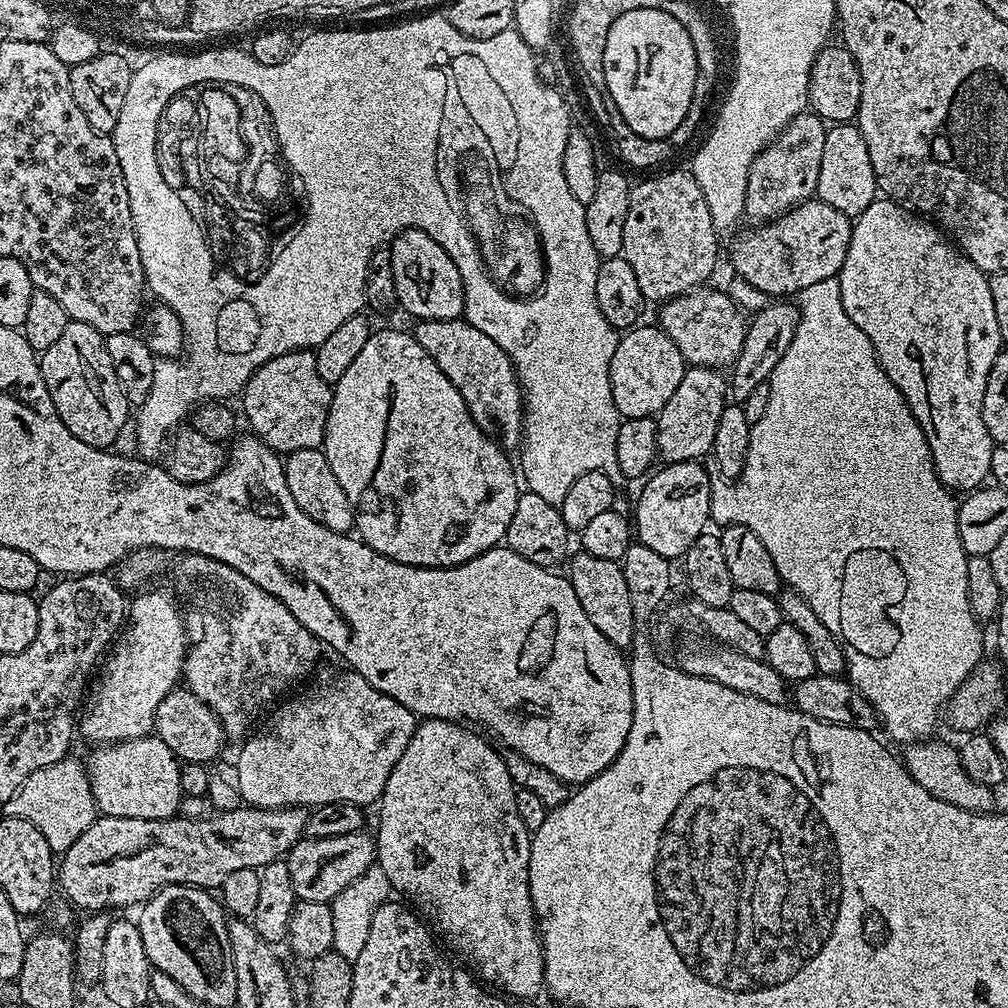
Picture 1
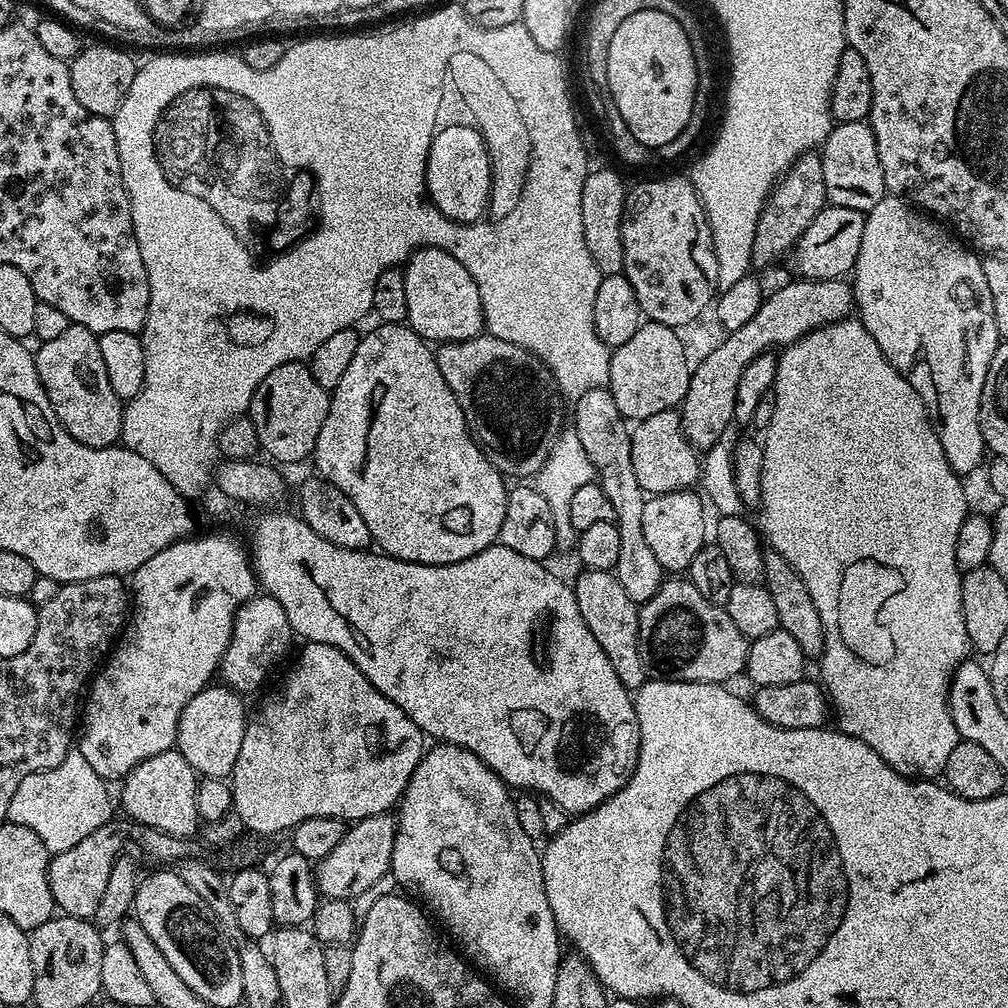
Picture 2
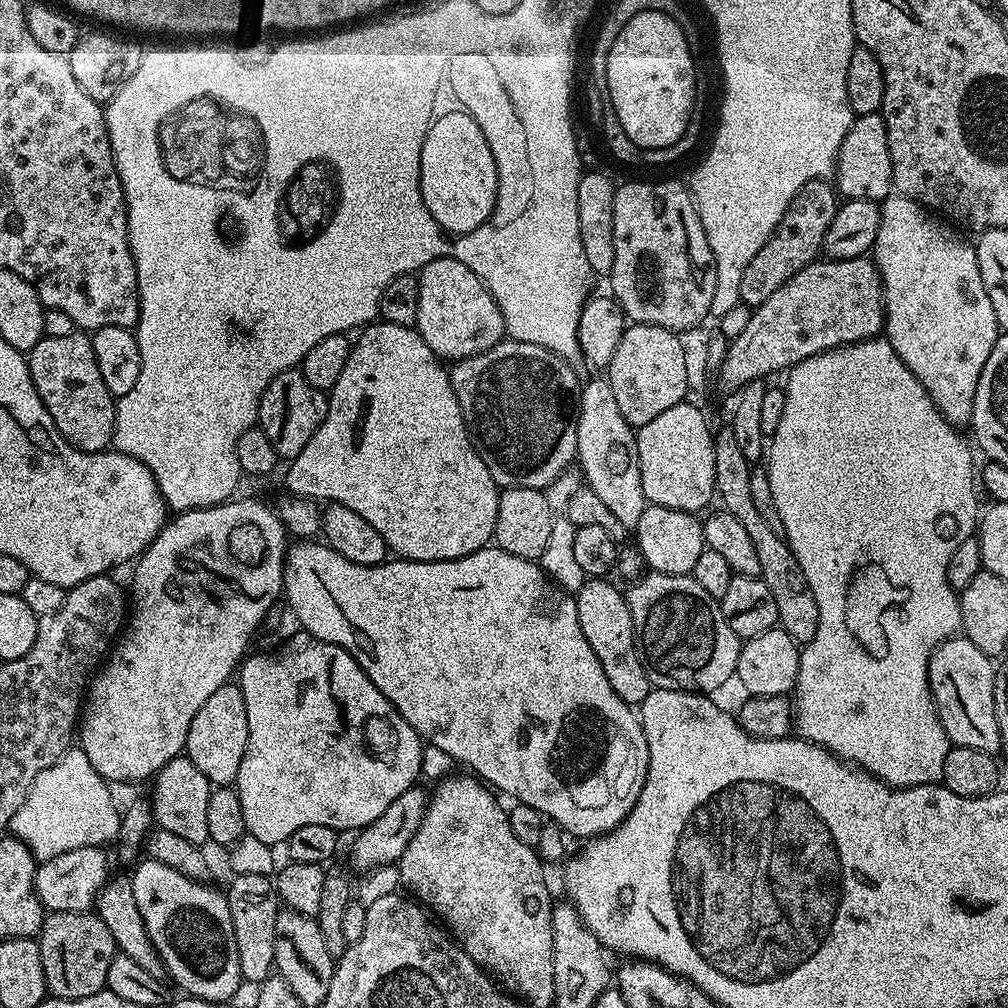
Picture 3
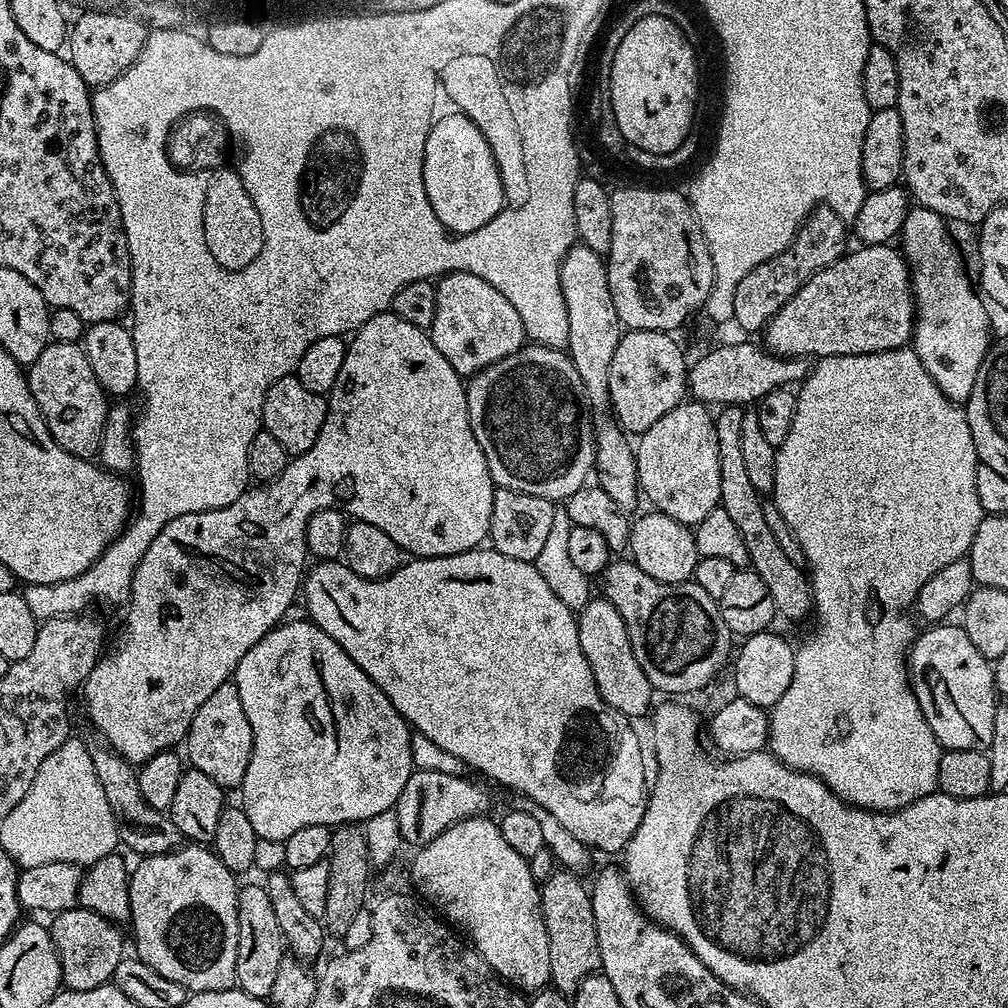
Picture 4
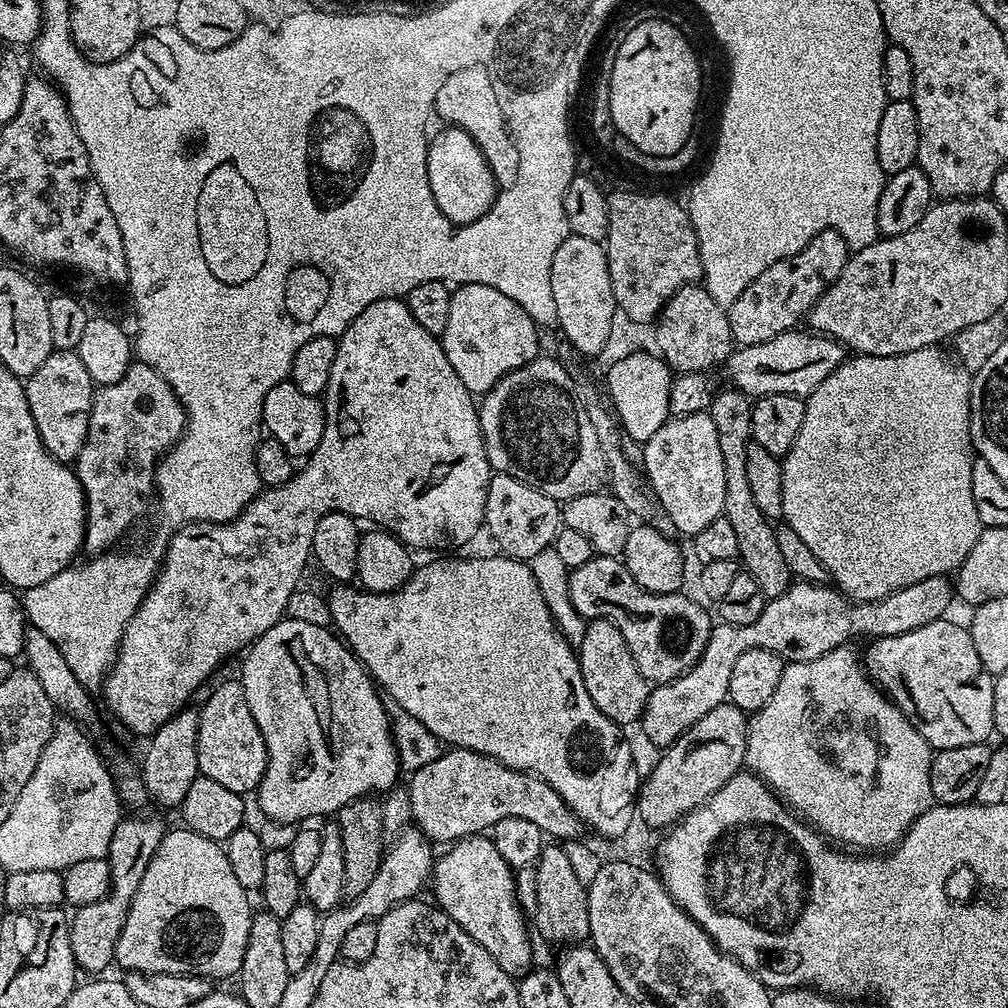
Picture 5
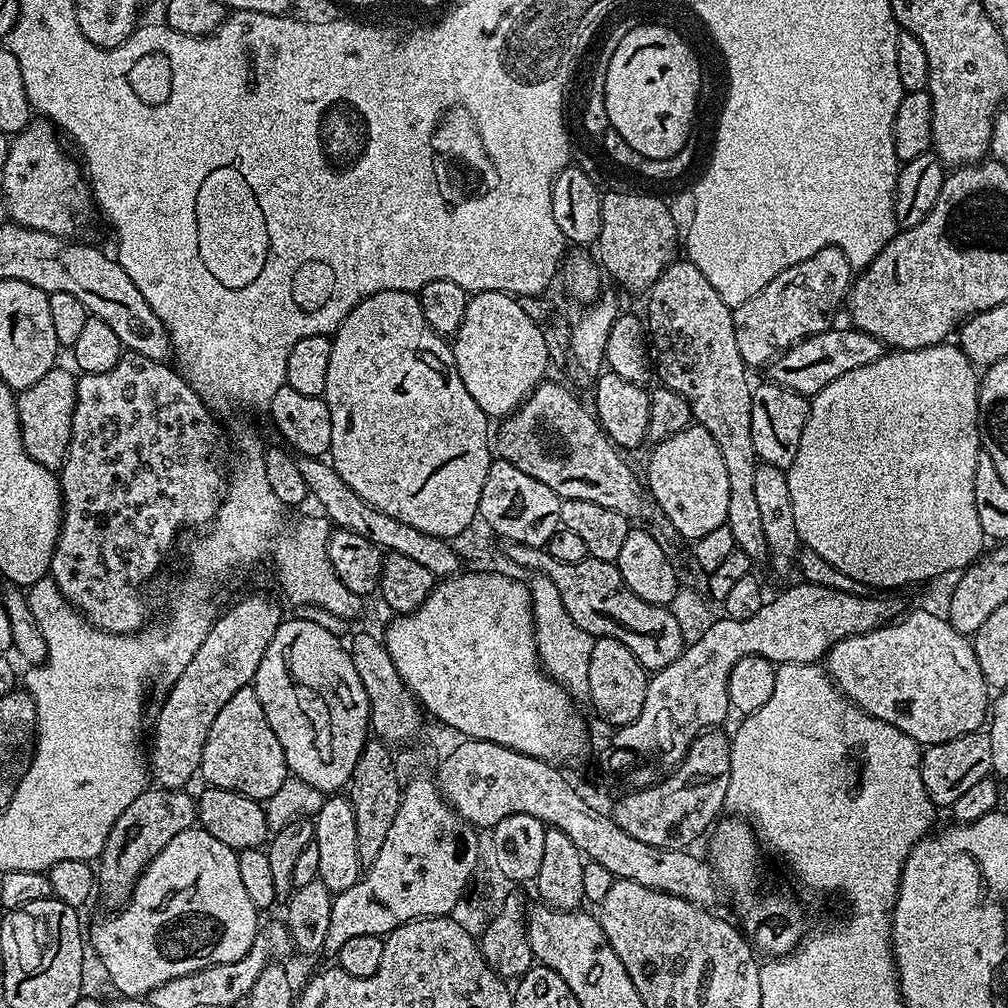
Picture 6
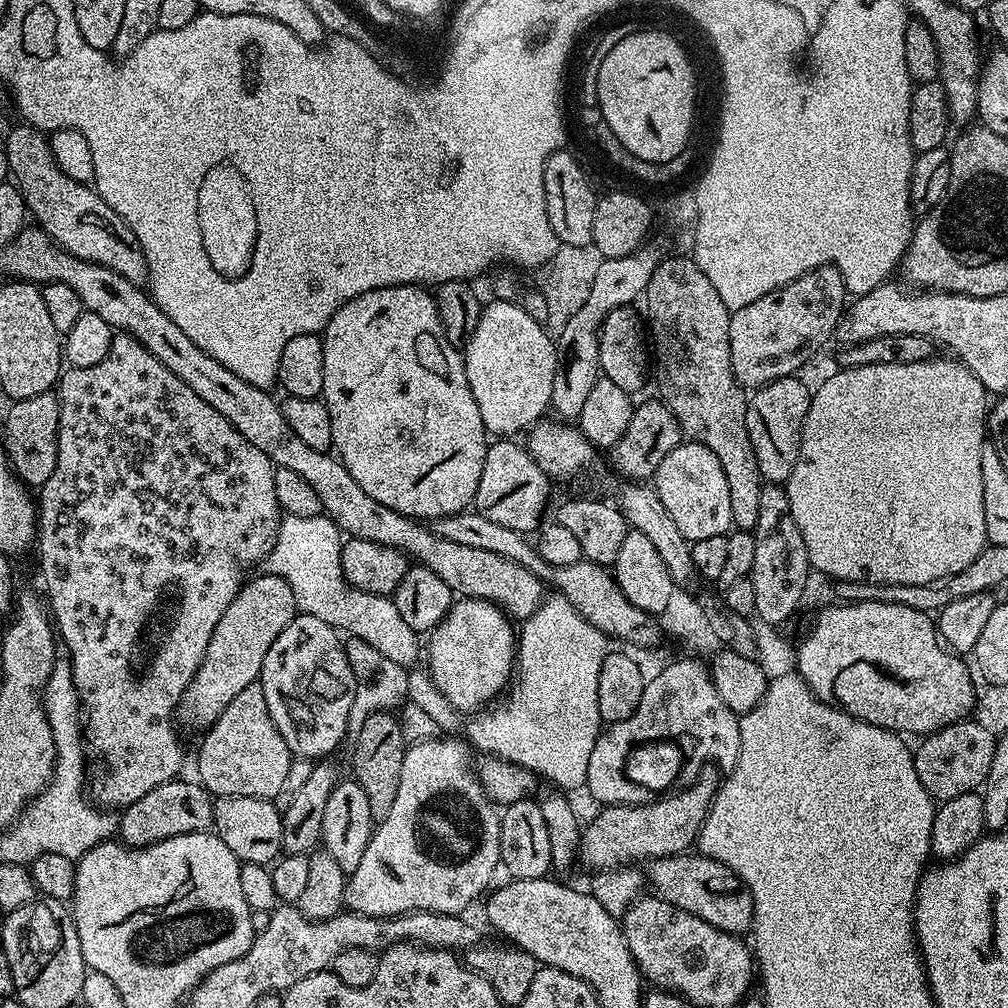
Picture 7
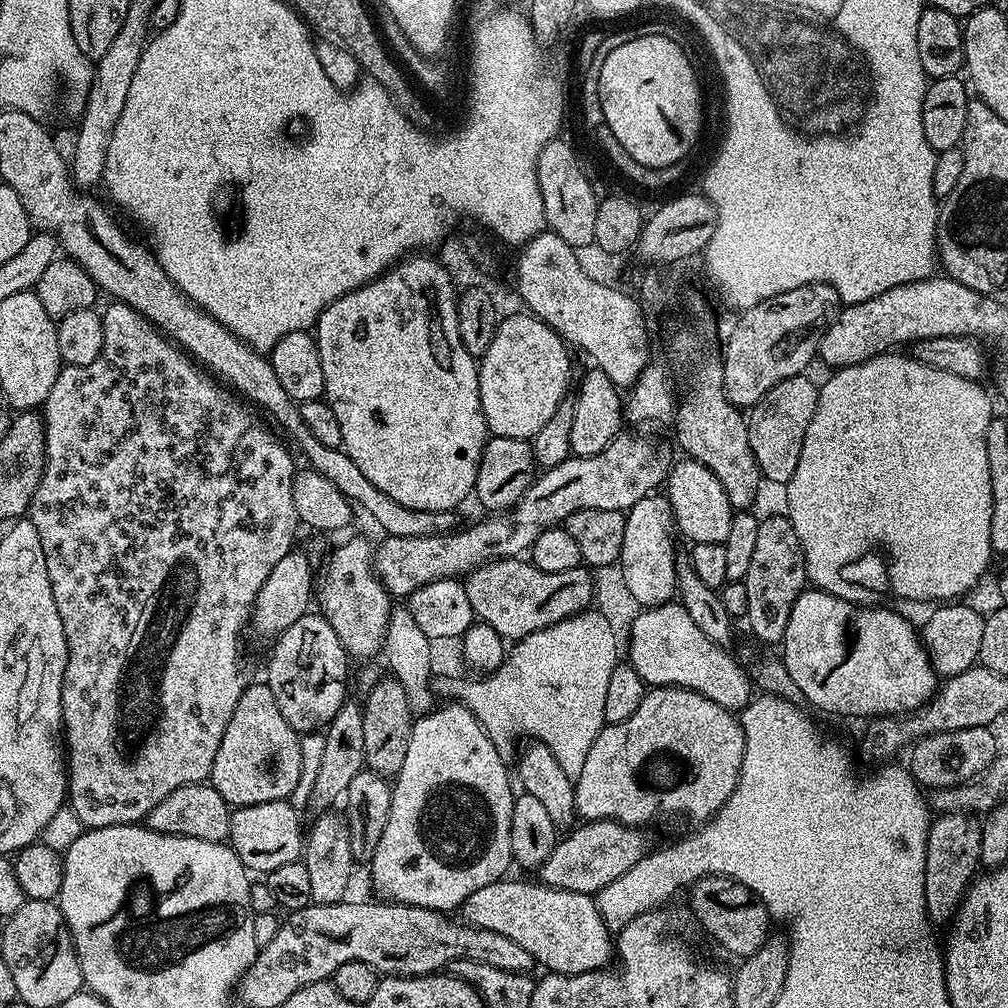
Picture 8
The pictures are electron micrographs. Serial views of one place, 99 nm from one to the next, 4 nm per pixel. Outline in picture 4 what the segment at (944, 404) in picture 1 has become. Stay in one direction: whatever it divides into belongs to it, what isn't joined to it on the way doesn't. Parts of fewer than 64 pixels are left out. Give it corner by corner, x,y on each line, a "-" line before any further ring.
909,207
904,225
900,227
898,244
910,269
914,301
910,347
930,378
934,378
942,394
946,394
949,400
964,402
974,390
980,363
987,356
990,347
989,305
974,287
973,277
972,280
968,277
964,260
947,227
949,225
944,217
934,210

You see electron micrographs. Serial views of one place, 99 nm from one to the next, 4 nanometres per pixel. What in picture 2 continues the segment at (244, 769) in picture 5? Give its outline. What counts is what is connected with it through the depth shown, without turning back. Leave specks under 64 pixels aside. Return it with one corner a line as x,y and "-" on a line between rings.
206,686
182,710
178,718
175,751
190,762
192,769
201,777
209,776
219,780
231,777
234,762
238,762
238,750
242,750
242,738
246,723
244,704
239,695
227,686
212,688

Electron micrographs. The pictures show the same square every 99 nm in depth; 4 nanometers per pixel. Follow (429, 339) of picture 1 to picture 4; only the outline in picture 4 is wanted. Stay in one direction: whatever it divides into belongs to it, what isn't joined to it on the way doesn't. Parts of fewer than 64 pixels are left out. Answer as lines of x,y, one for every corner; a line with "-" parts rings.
535,342
519,348
514,354
486,366
481,372
477,372
466,384
466,406
470,414
470,430
474,430
474,438
478,438
478,446
482,446
482,454
486,454
486,466
492,475
492,483
496,488
509,488
522,494
534,494
538,498
546,498
553,502
567,501
574,490
585,487
584,480
593,471
596,463
596,445
594,443
594,424
588,421
588,412
584,409
583,400
586,399
584,383
578,378
578,370
574,370
574,362
568,356
567,351
558,348
548,348
544,344

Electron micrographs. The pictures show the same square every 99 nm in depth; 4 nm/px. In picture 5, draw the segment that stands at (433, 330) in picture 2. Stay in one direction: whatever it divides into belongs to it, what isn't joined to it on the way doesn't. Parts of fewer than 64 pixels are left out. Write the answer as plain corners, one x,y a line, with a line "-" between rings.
462,284
450,298
450,315
444,335
439,337
454,374
462,378
462,386
473,394
489,392
506,374
526,366
541,355
538,325
502,290
481,284

